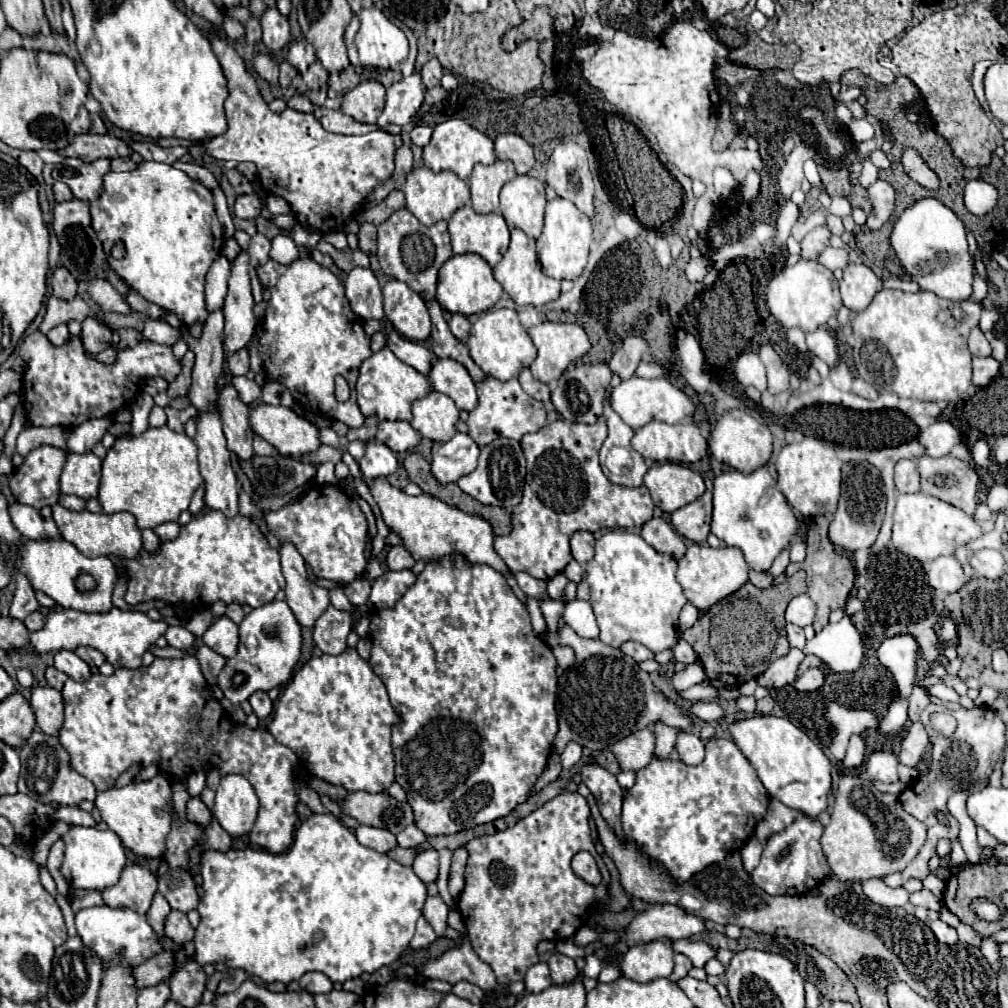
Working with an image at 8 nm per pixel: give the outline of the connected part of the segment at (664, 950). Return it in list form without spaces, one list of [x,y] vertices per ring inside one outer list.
[[[656,939],[628,949],[628,953],[622,955],[618,965],[624,977],[638,983],[646,983],[660,977],[668,977],[674,969],[674,955],[676,951],[672,949],[672,941]]]

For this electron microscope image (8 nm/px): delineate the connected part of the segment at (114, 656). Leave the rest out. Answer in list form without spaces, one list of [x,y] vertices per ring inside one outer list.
[[[62,609],[52,611],[46,617],[46,623],[42,629],[30,633],[30,649],[38,655],[60,651],[60,649],[78,649],[78,647],[94,647],[104,653],[104,657],[116,667],[124,669],[138,669],[142,665],[142,655],[150,645],[156,643],[158,637],[166,631],[164,621],[152,621],[144,613],[130,613],[112,609],[110,613],[82,613],[74,609]]]

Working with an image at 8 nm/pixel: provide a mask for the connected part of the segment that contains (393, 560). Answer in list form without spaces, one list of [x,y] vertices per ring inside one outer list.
[[[404,545],[392,547],[390,553],[388,553],[388,557],[386,557],[386,565],[388,565],[388,569],[392,569],[392,571],[412,569],[414,563],[416,563],[416,559],[412,557],[412,553],[410,553]]]

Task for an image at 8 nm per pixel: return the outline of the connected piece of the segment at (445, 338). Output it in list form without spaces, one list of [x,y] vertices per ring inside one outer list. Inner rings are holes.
[[[430,303],[428,311],[432,317],[432,351],[436,353],[436,357],[450,357],[450,359],[462,363],[468,369],[470,377],[474,381],[480,381],[484,377],[484,371],[480,371],[480,367],[476,367],[476,363],[470,359],[468,347],[450,333],[450,329],[442,317],[440,305]]]

